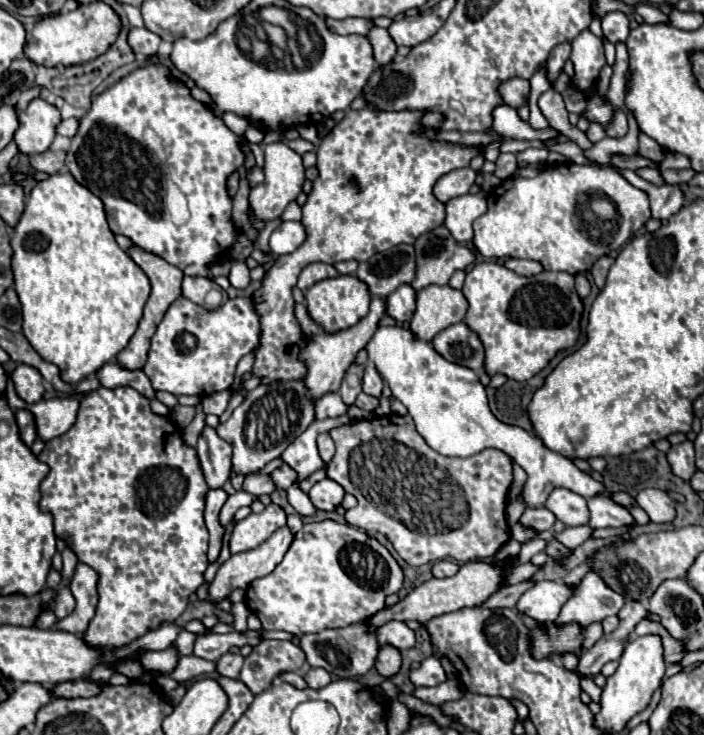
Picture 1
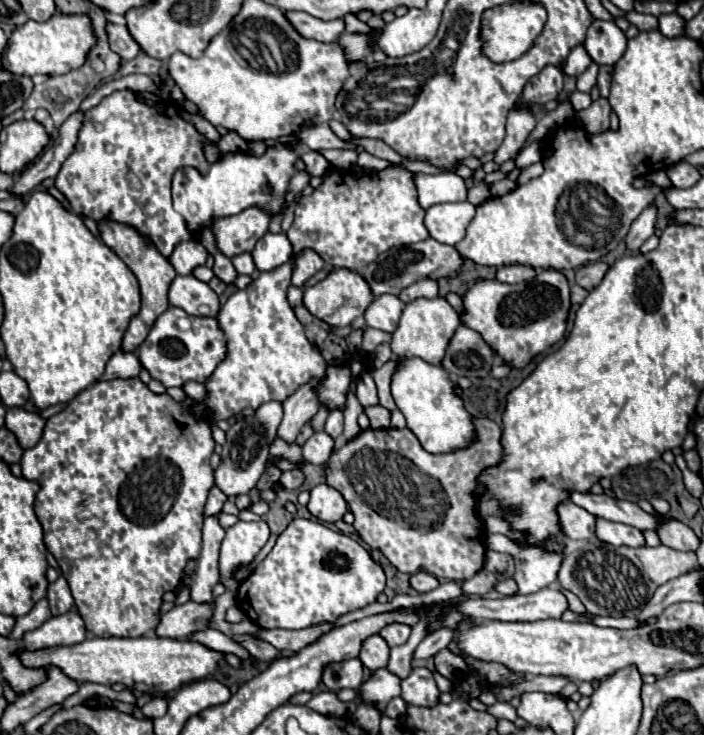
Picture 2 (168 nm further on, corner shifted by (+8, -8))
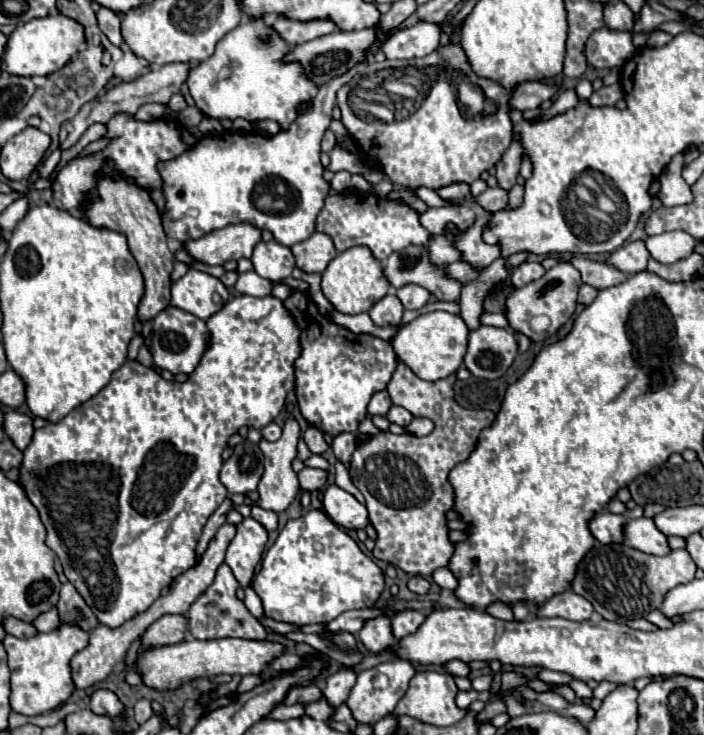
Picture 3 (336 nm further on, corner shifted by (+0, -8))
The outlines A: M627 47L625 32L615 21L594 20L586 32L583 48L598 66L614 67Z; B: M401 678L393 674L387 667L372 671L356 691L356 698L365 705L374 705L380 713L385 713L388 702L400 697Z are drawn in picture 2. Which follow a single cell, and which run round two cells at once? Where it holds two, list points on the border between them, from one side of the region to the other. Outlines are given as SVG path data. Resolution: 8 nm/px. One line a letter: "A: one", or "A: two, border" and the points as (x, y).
A: one
B: one

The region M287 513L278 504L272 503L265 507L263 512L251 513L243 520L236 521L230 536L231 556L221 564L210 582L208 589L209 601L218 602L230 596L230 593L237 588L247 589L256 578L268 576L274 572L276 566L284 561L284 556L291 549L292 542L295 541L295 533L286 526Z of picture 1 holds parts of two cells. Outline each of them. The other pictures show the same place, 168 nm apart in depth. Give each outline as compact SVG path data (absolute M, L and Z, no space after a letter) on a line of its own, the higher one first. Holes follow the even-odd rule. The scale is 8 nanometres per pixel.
M272 503L263 512L251 513L243 520L236 521L230 536L230 552L232 554L256 549L281 527L286 526L287 513L278 504Z
M284 526L276 530L276 533L272 534L267 542L260 544L256 549L247 550L244 553L231 554L226 562L223 562L220 568L218 568L214 580L209 583L207 600L212 603L218 602L230 596L233 590L237 588L247 589L247 586L256 580L256 578L262 578L274 572L276 566L284 561L284 556L288 553L288 549L291 549L293 541L295 541L295 533L288 526Z

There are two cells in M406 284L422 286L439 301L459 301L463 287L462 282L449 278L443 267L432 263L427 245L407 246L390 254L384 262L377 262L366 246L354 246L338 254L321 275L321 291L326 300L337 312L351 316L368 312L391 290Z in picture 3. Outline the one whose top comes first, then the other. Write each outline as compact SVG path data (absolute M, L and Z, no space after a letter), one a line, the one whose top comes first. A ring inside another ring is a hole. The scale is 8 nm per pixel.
M410 245L393 252L381 262L381 266L392 290L406 284L416 284L439 301L459 301L462 282L449 278L443 267L432 263L427 245Z
M354 246L338 254L321 275L321 291L324 297L341 314L354 316L360 312L368 312L391 290L391 284L384 277L381 262L375 260L366 246Z

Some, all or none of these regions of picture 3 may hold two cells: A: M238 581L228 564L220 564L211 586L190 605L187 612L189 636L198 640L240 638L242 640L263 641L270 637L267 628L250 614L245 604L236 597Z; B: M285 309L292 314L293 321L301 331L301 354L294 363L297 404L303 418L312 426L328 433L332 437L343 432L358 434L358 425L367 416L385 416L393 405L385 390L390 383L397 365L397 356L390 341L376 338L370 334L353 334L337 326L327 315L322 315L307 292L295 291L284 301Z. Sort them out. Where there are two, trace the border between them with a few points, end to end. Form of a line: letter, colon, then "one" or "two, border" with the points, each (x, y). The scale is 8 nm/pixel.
A: one
B: two, border (384, 390), (379, 389), (369, 399), (366, 407), (368, 415)

